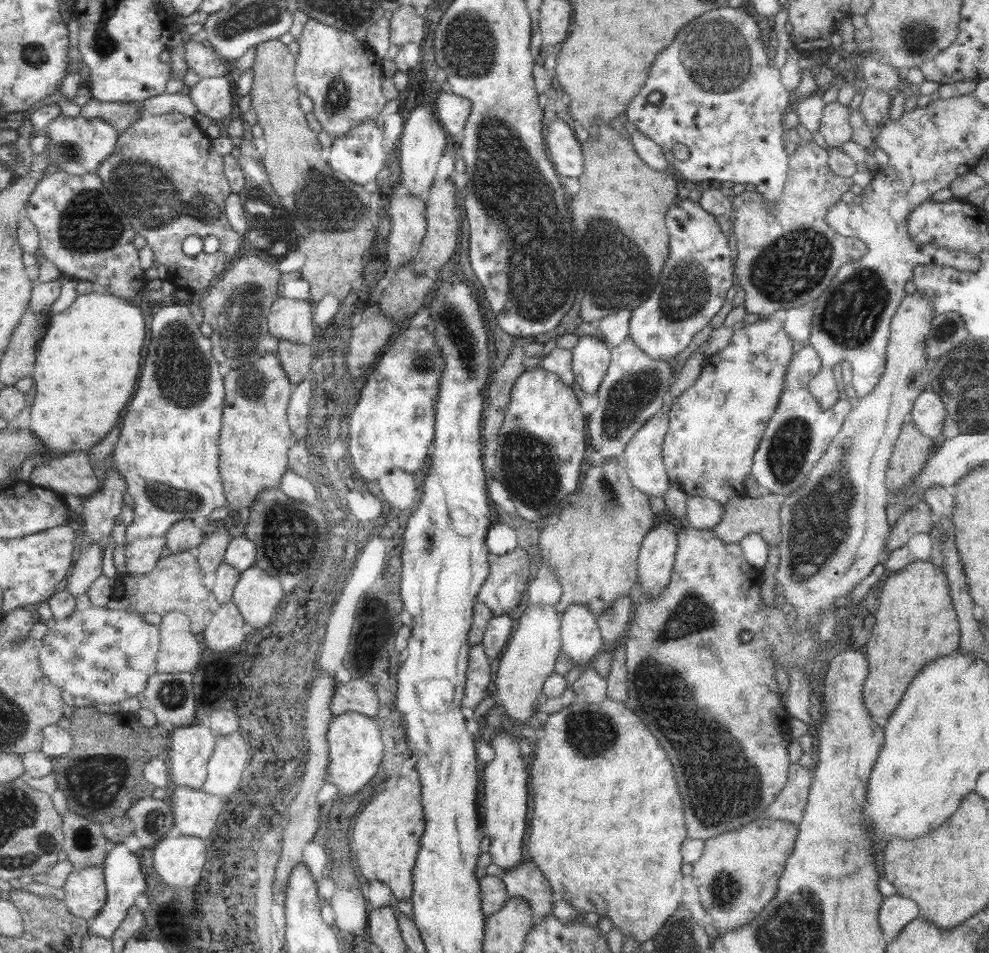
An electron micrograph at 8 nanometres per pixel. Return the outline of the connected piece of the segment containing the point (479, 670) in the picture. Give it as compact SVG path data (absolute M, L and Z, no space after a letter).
M482 644L471 646L462 706L475 709L487 697L490 676L490 658Z

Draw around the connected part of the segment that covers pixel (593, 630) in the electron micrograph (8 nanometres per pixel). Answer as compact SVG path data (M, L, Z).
M571 604L561 614L561 651L583 668L605 649L597 618L583 604Z

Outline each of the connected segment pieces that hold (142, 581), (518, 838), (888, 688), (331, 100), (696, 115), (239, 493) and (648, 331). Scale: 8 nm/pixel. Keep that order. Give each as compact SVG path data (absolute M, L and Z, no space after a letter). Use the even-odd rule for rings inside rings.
M188 551L180 554L166 552L148 574L123 573L120 580L122 592L116 592L116 596L120 596L120 601L127 603L126 610L143 615L146 612L156 612L163 617L166 612L182 611L191 621L192 631L195 634L202 633L209 620L208 605L213 599L211 592L202 584L203 576L197 558Z
M500 731L491 740L495 757L484 768L484 826L482 831L488 835L491 843L489 853L492 864L502 870L511 869L524 862L524 828L528 814L528 772L524 757L520 753L519 742L512 733Z
M914 560L913 562L908 563L906 566L903 566L901 569L894 571L894 576L886 578L884 582L884 591L880 594L880 610L876 610L876 622L874 623L874 628L872 628L872 638L869 638L868 644L866 644L866 656L868 656L868 667L869 673L866 677L864 686L863 686L863 697L866 708L871 714L871 717L876 721L880 722L880 726L883 726L887 718L894 712L894 709L898 706L898 703L902 698L900 694L904 694L906 686L910 684L912 680L921 670L922 666L926 666L930 660L936 660L938 656L948 656L950 652L958 652L960 646L960 630L959 622L957 619L957 614L954 606L952 606L952 598L948 594L949 586L947 585L947 578L942 568L939 569L932 561L922 562L922 560Z
M315 18L308 19L298 40L295 78L298 90L314 103L320 126L334 139L349 134L363 120L378 118L387 100L382 92L383 58L362 41Z
M726 4L710 10L680 28L674 42L658 54L640 92L628 104L623 119L632 122L640 132L656 142L670 168L678 170L686 181L753 185L762 196L765 207L774 214L773 206L782 196L789 170L789 155L784 147L787 128L783 120L792 106L792 95L782 84L779 70L768 62L756 20L744 12L744 7L732 8ZM651 92L662 94L658 106L648 102ZM676 143L688 146L689 159L680 161L674 157L671 150Z
M265 354L256 362L243 363L239 367L231 368L223 377L223 381L225 401L219 436L219 473L227 498L227 507L235 512L240 507L252 506L260 492L280 486L282 475L288 468L287 452L294 443L287 421L287 408L293 384L288 380L276 354Z
M678 197L667 208L665 223L670 236L670 254L652 294L631 311L629 336L653 359L669 361L708 326L722 308L736 278L729 240L706 209L691 199Z

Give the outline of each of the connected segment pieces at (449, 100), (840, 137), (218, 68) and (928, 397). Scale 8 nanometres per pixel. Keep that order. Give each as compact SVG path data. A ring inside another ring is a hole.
M437 90L436 95L434 116L457 143L462 142L465 124L471 113L470 100L453 93L445 93L443 90Z
M837 101L825 104L819 131L828 146L840 148L843 142L851 140L853 130L849 123L850 115L849 108Z
M184 42L185 62L201 78L232 75L232 66L206 43Z
M922 391L914 401L909 421L914 423L924 436L931 439L942 433L943 420L946 418L945 404L934 391Z

